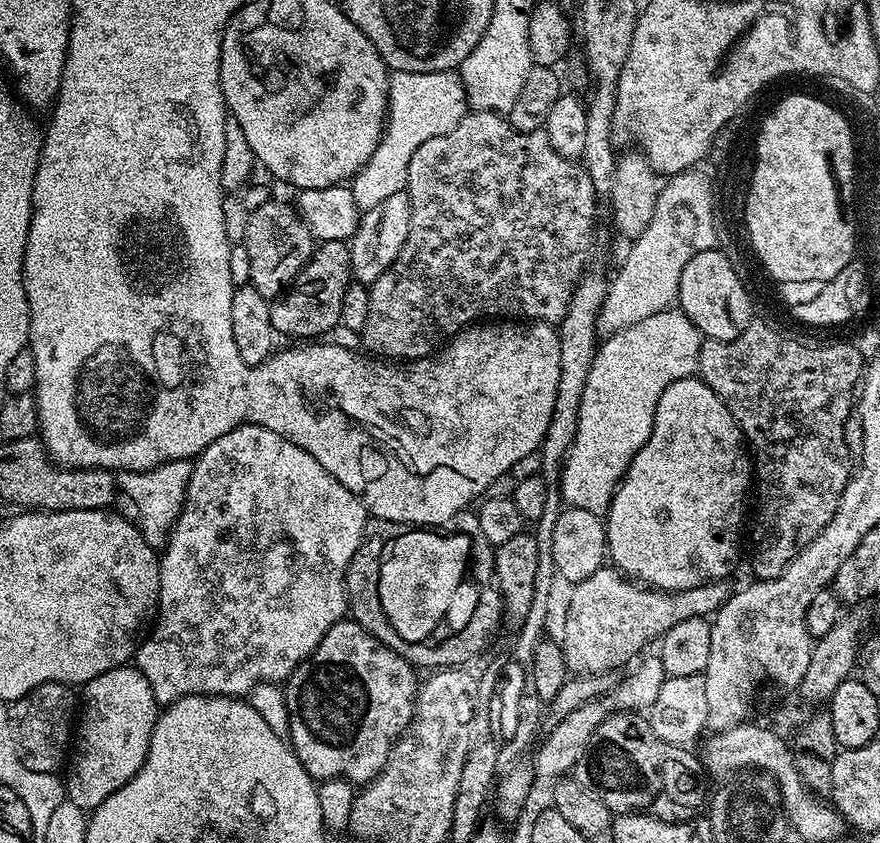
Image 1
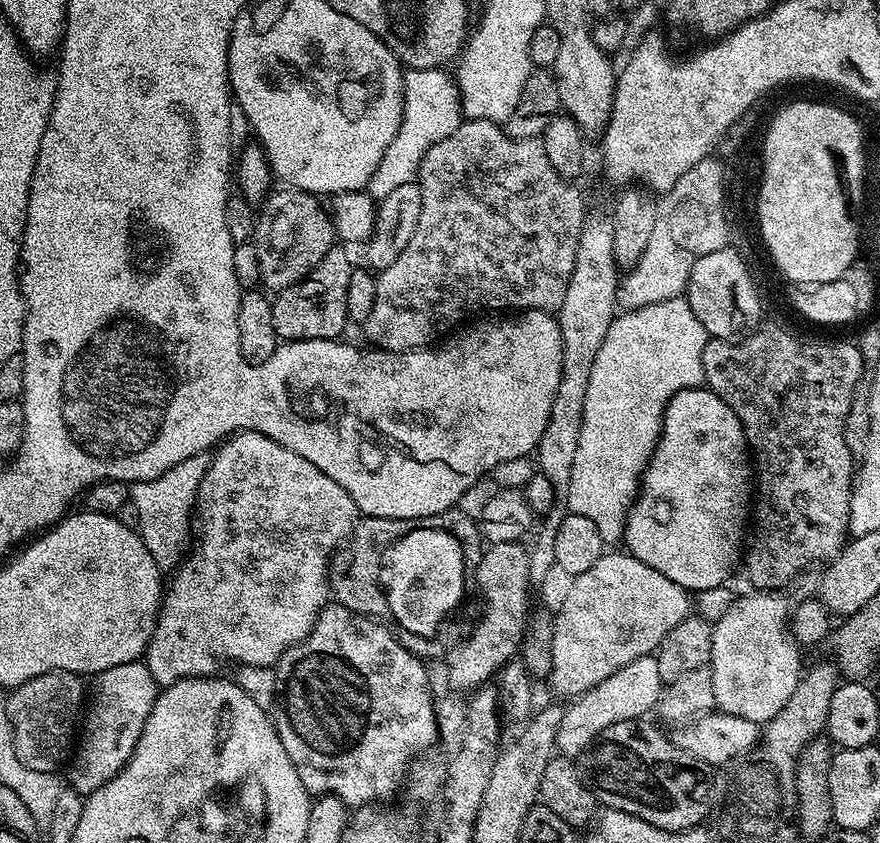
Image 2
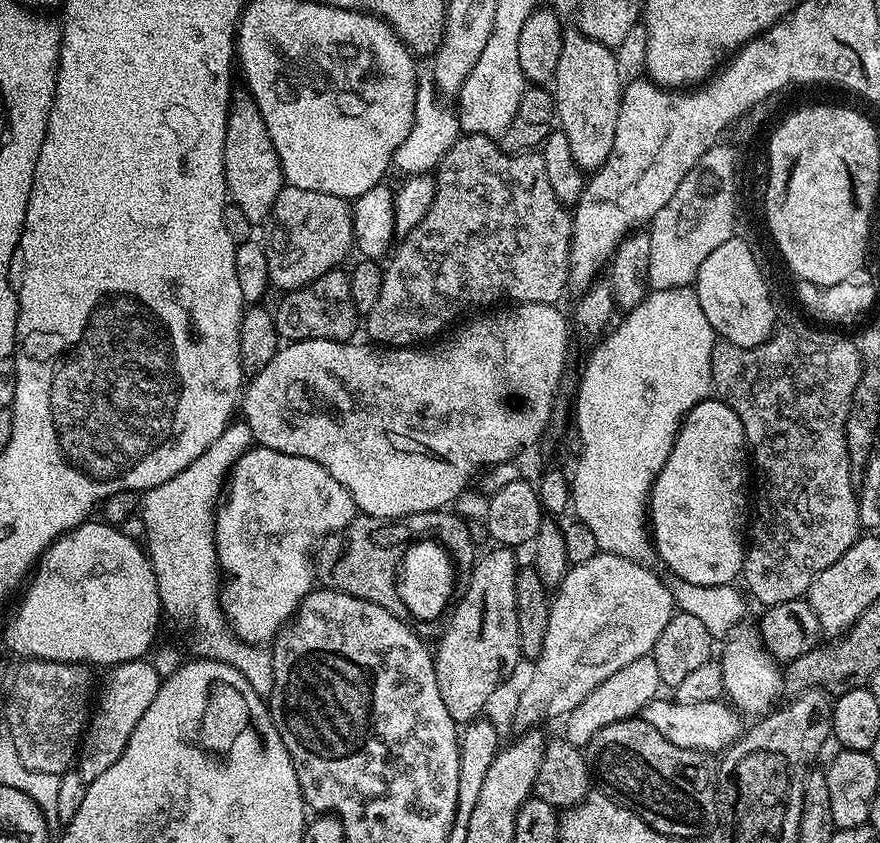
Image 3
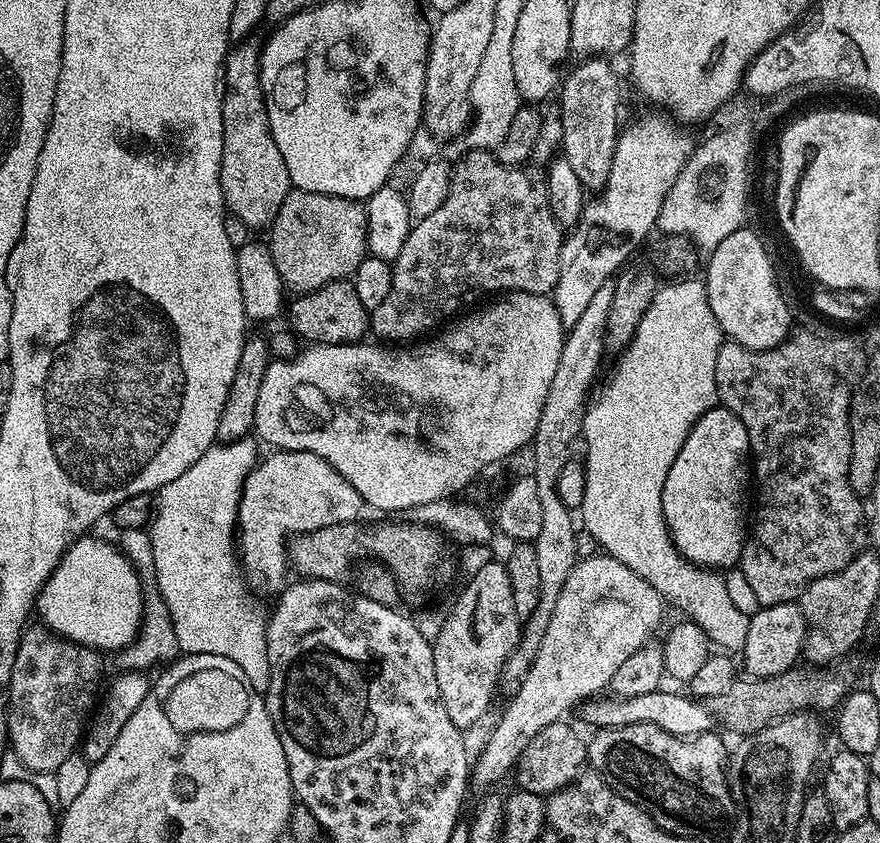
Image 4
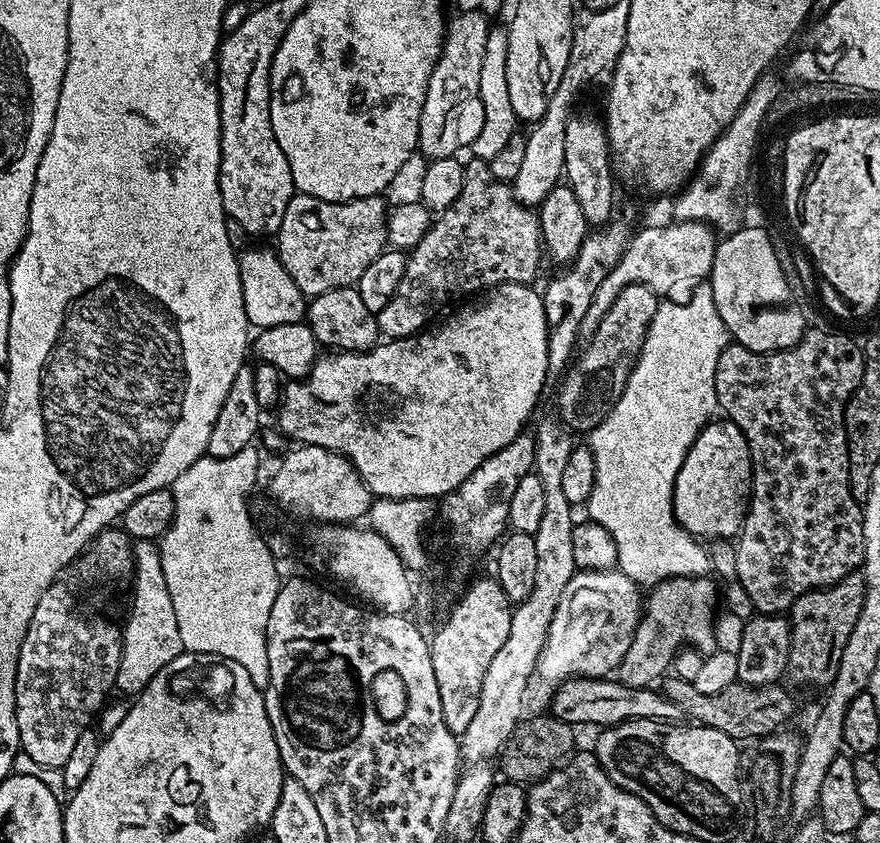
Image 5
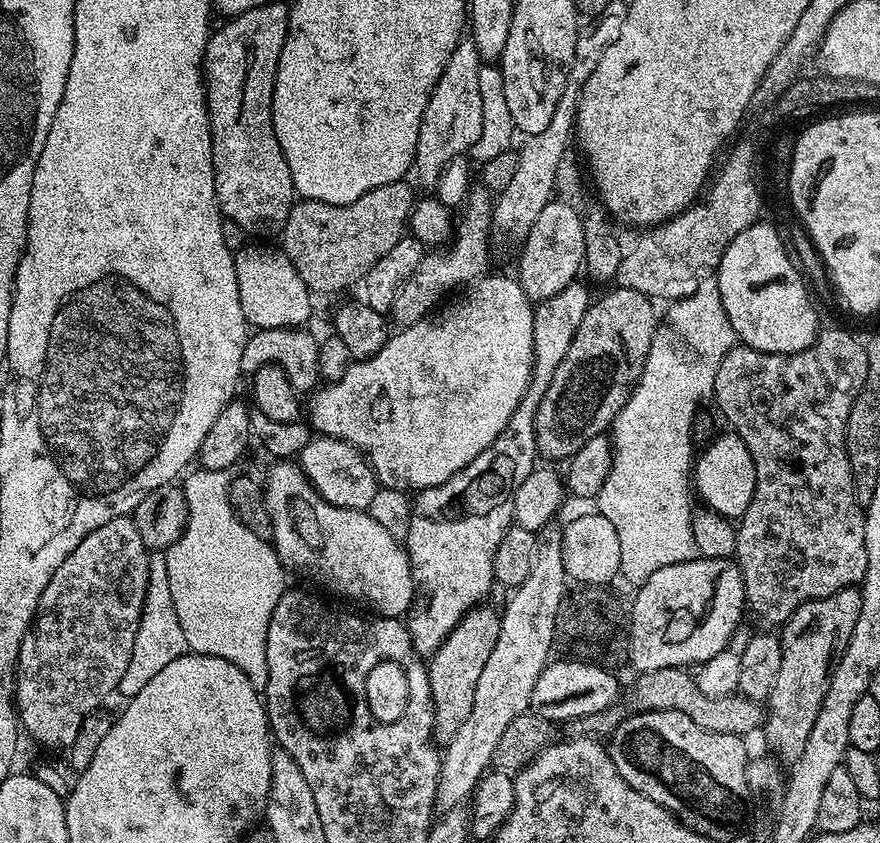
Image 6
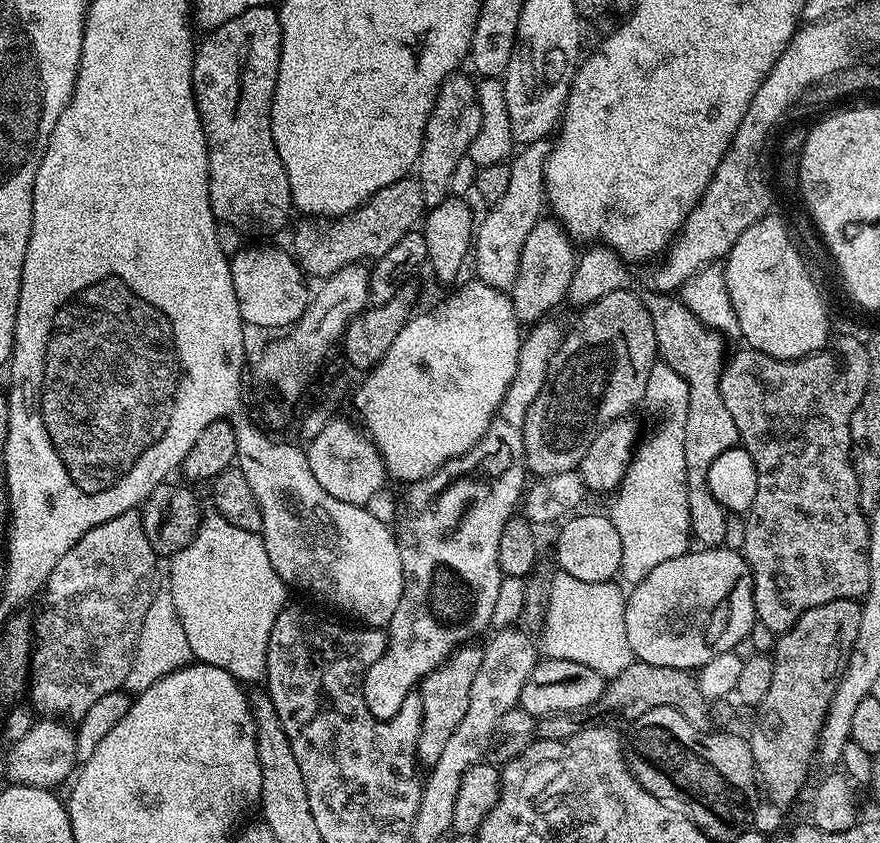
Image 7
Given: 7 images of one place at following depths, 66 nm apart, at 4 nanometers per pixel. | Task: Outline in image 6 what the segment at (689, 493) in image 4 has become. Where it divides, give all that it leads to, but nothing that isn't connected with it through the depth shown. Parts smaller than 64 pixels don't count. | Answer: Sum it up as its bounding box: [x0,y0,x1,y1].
[694,431,756,518]

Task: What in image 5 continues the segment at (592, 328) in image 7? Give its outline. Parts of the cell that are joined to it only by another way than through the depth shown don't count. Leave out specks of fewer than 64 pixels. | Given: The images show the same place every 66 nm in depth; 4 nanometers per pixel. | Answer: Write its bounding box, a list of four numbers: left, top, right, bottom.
[558,284,658,433]

